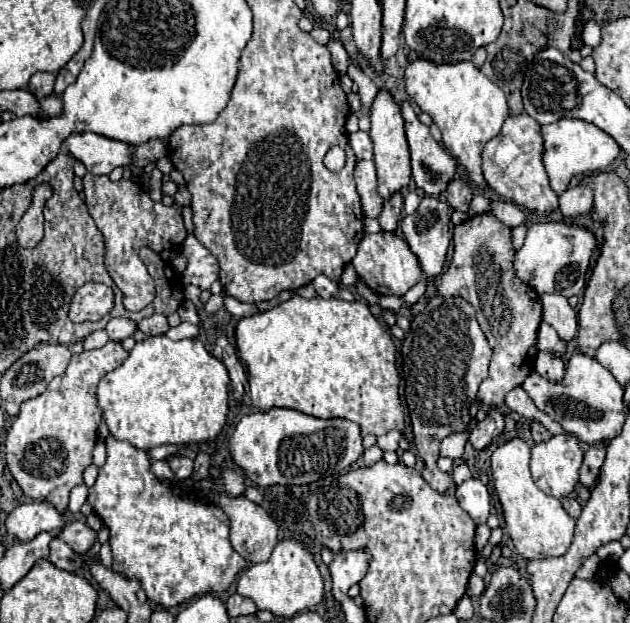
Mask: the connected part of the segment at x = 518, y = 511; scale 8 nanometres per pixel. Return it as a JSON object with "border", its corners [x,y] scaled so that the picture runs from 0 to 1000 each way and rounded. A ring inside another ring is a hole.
{"border":[[[816,703],[787,719],[781,729],[784,783],[800,815],[803,854],[810,857],[819,886],[832,899],[860,899],[873,892],[895,892],[911,864],[914,835],[902,828],[889,803],[867,796],[841,764],[841,719],[832,706]]]}

